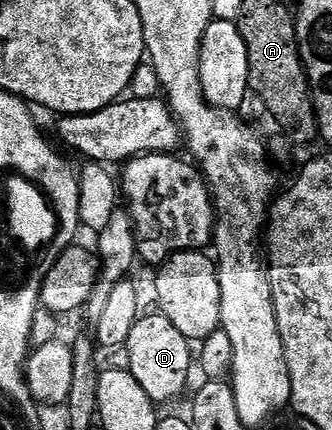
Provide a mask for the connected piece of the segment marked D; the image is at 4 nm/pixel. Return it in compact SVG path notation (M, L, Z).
M153 312L139 317L138 323L132 328L124 347L126 353L125 365L140 388L148 392L148 396L155 404L170 402L178 398L186 390L186 381L190 378L190 339L180 336L180 331L172 325L160 312Z

